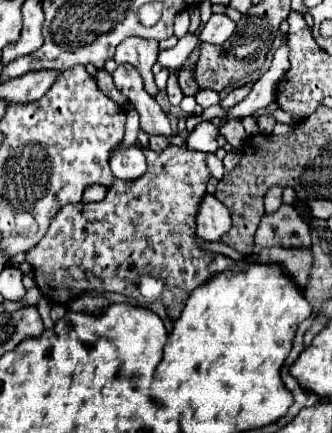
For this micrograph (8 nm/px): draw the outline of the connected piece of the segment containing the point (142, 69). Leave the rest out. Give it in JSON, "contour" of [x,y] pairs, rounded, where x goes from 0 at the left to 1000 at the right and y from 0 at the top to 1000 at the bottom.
{"contour":[[[392,83],[392,88],[380,88],[380,92],[367,92],[355,102],[343,134],[349,134],[355,148],[392,143],[398,152],[410,152],[416,166],[428,171],[428,180],[434,180],[440,212],[470,226],[476,203],[464,194],[464,171],[452,166],[458,148],[470,143],[470,129],[476,129],[476,97],[470,92],[440,92],[440,88]]]}

